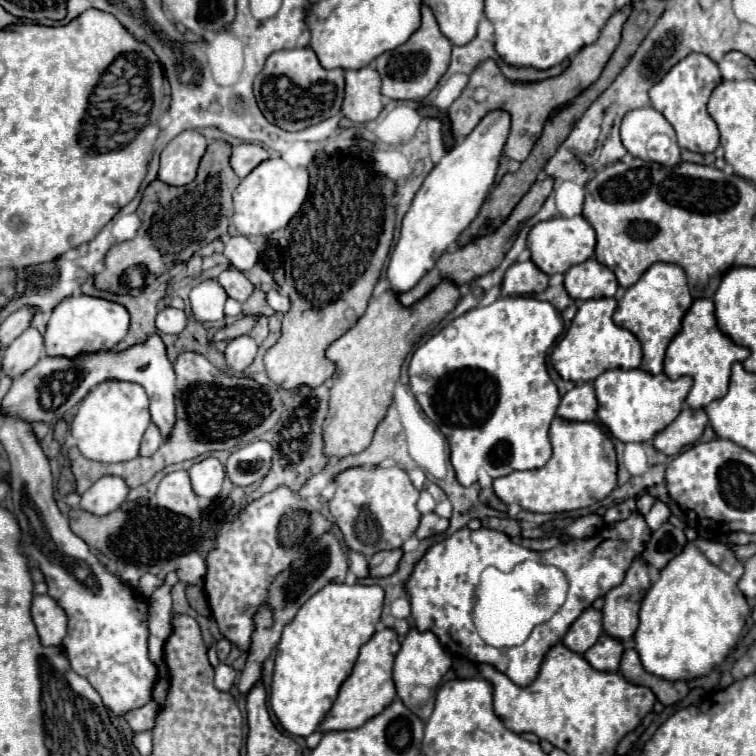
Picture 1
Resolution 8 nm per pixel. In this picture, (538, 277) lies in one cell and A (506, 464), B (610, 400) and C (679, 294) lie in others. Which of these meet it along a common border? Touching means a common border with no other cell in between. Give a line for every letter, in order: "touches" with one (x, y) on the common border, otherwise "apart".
A: touches (518, 295)
B: apart
C: apart

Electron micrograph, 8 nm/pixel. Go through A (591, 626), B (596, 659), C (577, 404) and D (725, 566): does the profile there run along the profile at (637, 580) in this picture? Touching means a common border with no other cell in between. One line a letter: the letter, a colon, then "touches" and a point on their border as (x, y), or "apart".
A: touches (602, 621)
B: touches (614, 637)
C: apart
D: touches (639, 609)

